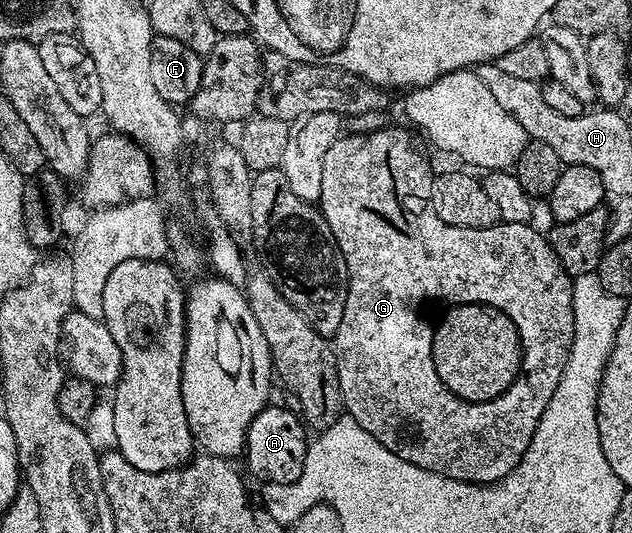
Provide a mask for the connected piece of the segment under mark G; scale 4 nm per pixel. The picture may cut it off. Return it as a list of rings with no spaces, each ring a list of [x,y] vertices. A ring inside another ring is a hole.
[[[386,127],[371,134],[357,134],[338,137],[337,142],[327,151],[323,159],[323,191],[319,208],[329,230],[337,243],[337,250],[345,260],[349,272],[349,294],[343,307],[343,320],[339,323],[339,331],[331,339],[337,374],[339,375],[339,391],[344,412],[363,427],[387,451],[399,455],[399,459],[407,459],[407,463],[415,463],[415,467],[423,467],[427,471],[435,471],[460,481],[474,481],[476,485],[490,485],[492,481],[503,479],[523,459],[531,439],[535,435],[535,427],[539,427],[539,419],[543,419],[543,411],[547,411],[547,403],[551,403],[551,395],[555,395],[555,387],[559,387],[559,375],[563,375],[563,367],[567,367],[567,355],[571,351],[571,343],[575,335],[575,319],[573,318],[573,278],[559,263],[555,251],[549,245],[549,238],[544,232],[540,233],[529,223],[511,223],[501,221],[491,227],[476,229],[475,227],[455,227],[443,223],[435,211],[432,198],[435,173],[429,170],[425,157],[413,146],[409,138],[410,130]],[[454,305],[490,305],[492,309],[503,311],[515,323],[517,334],[521,340],[521,372],[517,374],[511,387],[490,401],[464,401],[457,397],[439,379],[433,362],[433,331],[435,317],[429,314],[429,309],[440,310],[442,307]]]

